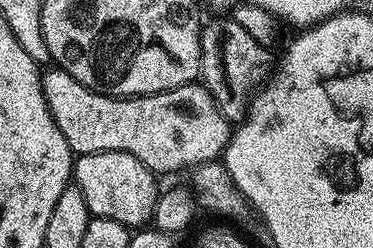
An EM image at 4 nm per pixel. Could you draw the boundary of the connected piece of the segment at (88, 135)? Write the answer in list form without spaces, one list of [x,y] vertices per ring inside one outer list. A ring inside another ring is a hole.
[[[53,70],[42,71],[44,97],[60,133],[64,133],[64,141],[68,141],[71,152],[75,156],[105,151],[132,153],[132,157],[136,157],[145,167],[155,173],[161,173],[161,171],[178,171],[181,167],[193,169],[199,163],[217,160],[230,143],[232,123],[230,127],[229,121],[222,116],[217,101],[201,87],[201,82],[195,81],[172,91],[155,95],[115,97],[101,95],[98,91],[80,85],[80,81],[76,81],[76,77],[72,77],[66,71]]]

